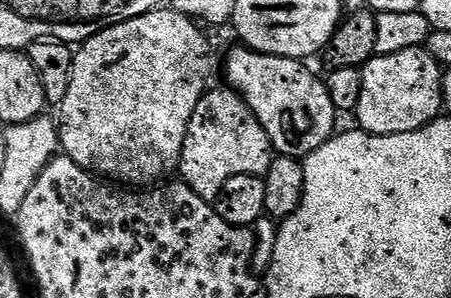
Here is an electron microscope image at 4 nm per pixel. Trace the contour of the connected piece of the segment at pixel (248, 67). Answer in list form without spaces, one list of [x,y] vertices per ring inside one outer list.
[[[241,44],[235,45],[236,48],[231,52],[226,58],[226,82],[225,85],[229,89],[234,90],[240,95],[243,100],[248,104],[248,108],[256,116],[256,120],[264,128],[264,132],[268,136],[271,147],[281,157],[284,158],[297,158],[299,160],[304,160],[312,152],[316,152],[316,148],[320,148],[325,144],[328,139],[333,138],[336,133],[336,127],[334,127],[334,117],[336,117],[336,111],[334,105],[332,104],[332,96],[328,96],[328,88],[326,87],[325,81],[321,77],[317,78],[312,71],[309,70],[309,65],[303,64],[297,58],[281,58],[280,56],[272,56],[271,54],[257,54],[256,51],[251,50]]]

